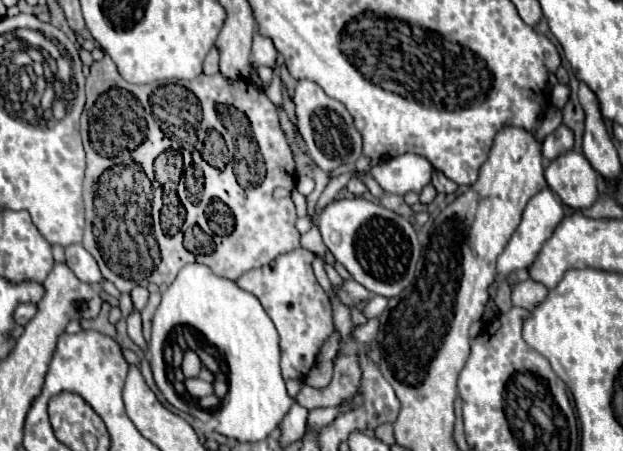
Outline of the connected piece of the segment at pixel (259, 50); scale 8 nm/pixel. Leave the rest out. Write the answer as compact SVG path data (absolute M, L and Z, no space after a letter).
M255 34L253 36L253 58L251 58L251 62L255 66L269 66L269 68L273 68L275 58L277 58L277 50L271 44L271 40Z

